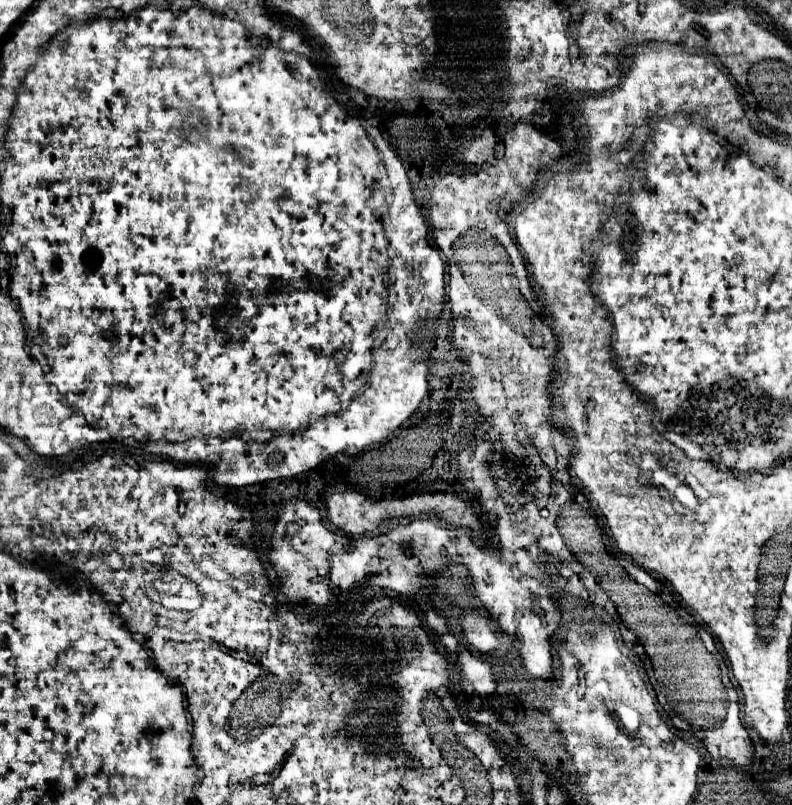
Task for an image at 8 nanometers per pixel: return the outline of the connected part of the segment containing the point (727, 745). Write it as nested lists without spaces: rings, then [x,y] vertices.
[[[699,629],[700,637],[709,652],[718,657],[718,663],[723,671],[723,682],[727,686],[727,696],[729,696],[729,710],[727,716],[723,718],[719,728],[707,728],[694,732],[704,746],[707,746],[707,752],[715,758],[725,756],[731,758],[737,766],[745,766],[751,762],[753,756],[753,744],[749,742],[747,730],[743,728],[739,720],[739,706],[737,706],[737,692],[733,684],[727,678],[727,666],[723,664],[718,650],[715,647],[713,637],[704,629]]]

